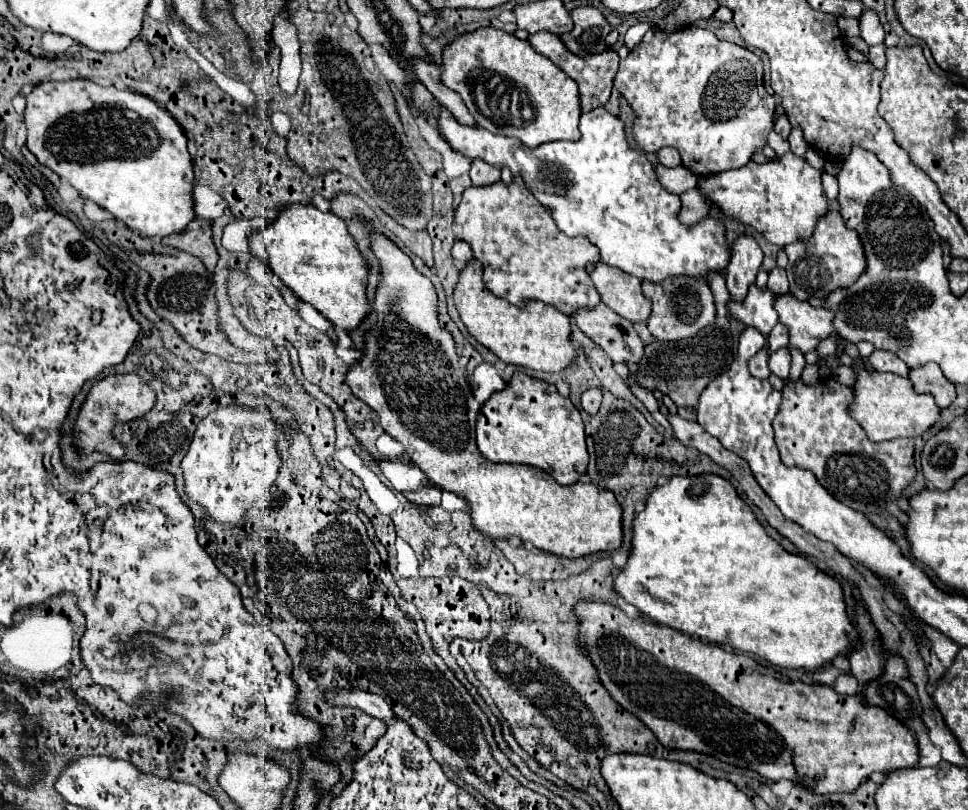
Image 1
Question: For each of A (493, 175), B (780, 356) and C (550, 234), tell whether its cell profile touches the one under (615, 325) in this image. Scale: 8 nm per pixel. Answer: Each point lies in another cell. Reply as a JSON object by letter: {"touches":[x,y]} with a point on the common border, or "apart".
{"A":"apart","B":"apart","C":{"touches":[586,308]}}

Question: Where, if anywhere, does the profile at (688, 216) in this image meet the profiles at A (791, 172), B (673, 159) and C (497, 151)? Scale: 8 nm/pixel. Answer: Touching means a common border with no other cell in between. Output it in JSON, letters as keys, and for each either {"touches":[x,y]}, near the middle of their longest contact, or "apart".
{"A":{"touches":[704,195]},"B":"apart","C":{"touches":[680,210]}}

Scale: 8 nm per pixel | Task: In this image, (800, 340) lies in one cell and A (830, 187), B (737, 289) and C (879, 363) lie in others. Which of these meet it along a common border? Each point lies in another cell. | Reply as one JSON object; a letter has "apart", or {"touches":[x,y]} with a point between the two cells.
{"A":"apart","B":"apart","C":"apart"}

